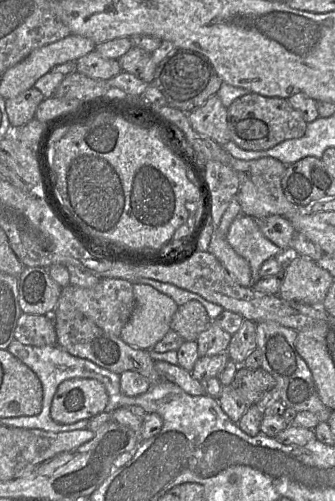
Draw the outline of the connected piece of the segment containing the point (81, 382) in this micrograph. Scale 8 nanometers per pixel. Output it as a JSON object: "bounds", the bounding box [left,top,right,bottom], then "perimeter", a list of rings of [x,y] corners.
{"bounds":[51,378,109,424],"perimeter":[[[74,378],[59,384],[52,400],[51,418],[60,424],[72,424],[80,420],[89,420],[105,411],[109,397],[105,386],[95,379]]]}

